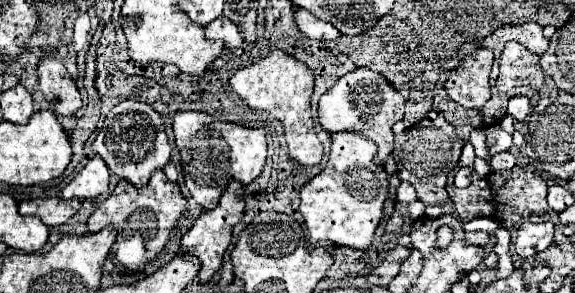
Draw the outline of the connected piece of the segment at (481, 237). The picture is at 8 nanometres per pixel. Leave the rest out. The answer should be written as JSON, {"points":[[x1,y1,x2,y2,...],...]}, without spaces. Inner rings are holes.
{"points":[[468,232,466,234,466,240,470,244,480,244,480,246,490,246,494,244,494,236,488,234,488,232]]}

